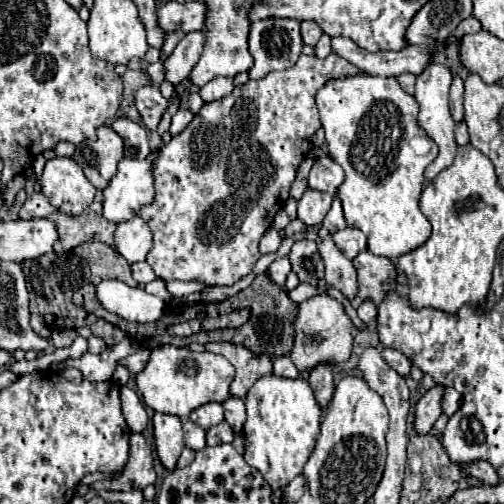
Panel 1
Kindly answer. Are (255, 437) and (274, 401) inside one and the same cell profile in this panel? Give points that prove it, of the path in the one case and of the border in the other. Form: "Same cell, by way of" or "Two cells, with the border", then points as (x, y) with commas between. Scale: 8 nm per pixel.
Same cell, by way of (278, 424)

